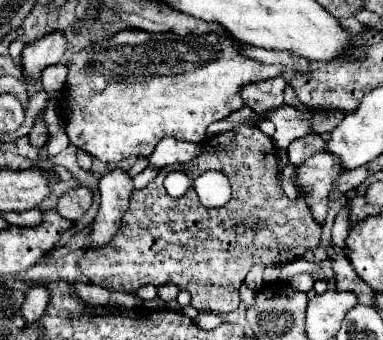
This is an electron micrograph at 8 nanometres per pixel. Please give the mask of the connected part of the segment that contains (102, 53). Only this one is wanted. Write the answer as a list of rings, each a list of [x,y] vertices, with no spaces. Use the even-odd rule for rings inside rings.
[[[120,31],[96,41],[90,49],[74,53],[66,67],[68,77],[56,107],[66,125],[70,145],[106,163],[118,163],[128,157],[148,157],[164,137],[202,143],[210,123],[244,107],[240,85],[262,79],[262,63],[244,57],[234,43],[218,35],[180,37],[176,33]]]

